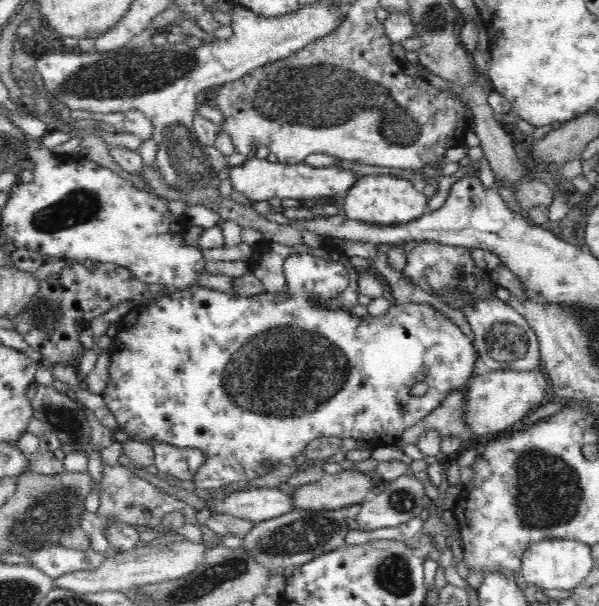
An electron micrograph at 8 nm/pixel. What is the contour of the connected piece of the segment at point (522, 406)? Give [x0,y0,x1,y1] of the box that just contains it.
[464,369,548,441]

